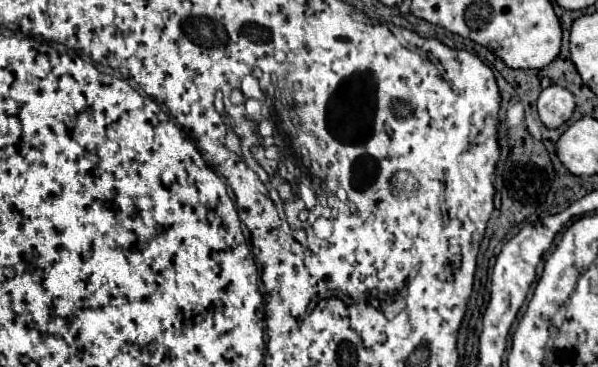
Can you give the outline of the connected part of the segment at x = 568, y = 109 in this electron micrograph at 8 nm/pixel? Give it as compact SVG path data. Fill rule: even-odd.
M549 86L539 94L537 110L539 110L541 122L547 128L559 128L571 118L575 110L573 94L561 86Z

